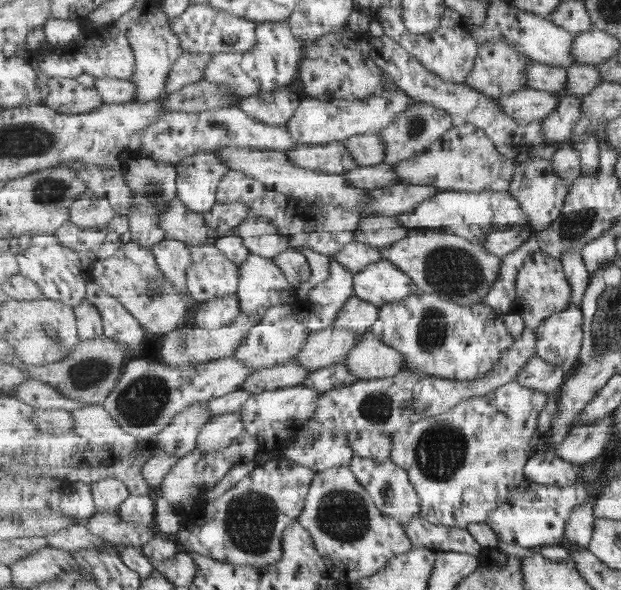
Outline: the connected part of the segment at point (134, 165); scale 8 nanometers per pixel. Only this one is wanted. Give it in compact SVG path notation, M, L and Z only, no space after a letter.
M132 154L127 162L126 182L132 188L134 211L127 216L130 241L152 249L156 243L163 242L167 237L164 229L160 229L160 214L170 208L170 202L179 197L177 188L177 165L168 161L156 161L148 156Z

